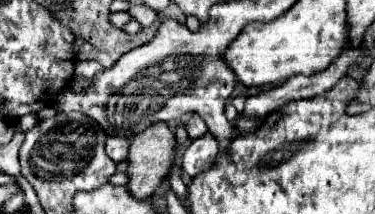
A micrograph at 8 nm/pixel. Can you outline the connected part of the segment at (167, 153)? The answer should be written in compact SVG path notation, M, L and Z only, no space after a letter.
M156 122L150 128L146 128L144 132L136 134L130 142L130 152L128 152L128 174L130 174L130 182L128 182L128 190L132 190L132 194L136 194L136 198L148 198L156 192L156 188L168 180L168 174L174 166L178 154L178 144L176 144L176 134L170 130L170 126L166 122Z

